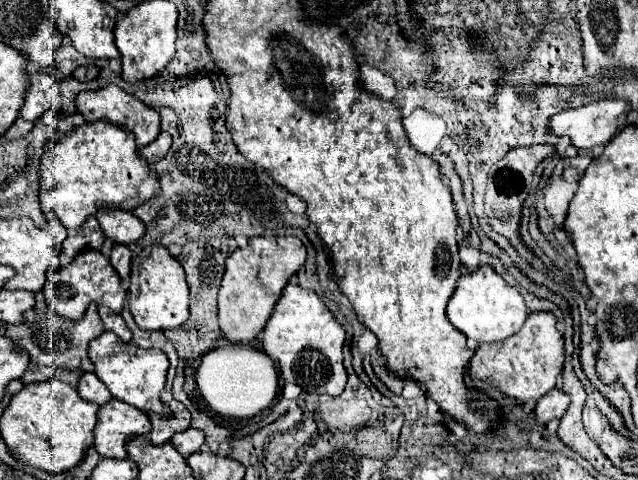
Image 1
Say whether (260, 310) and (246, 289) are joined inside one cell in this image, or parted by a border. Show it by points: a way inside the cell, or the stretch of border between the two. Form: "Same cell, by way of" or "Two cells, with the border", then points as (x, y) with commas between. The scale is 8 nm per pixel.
Same cell, by way of (250, 301)

